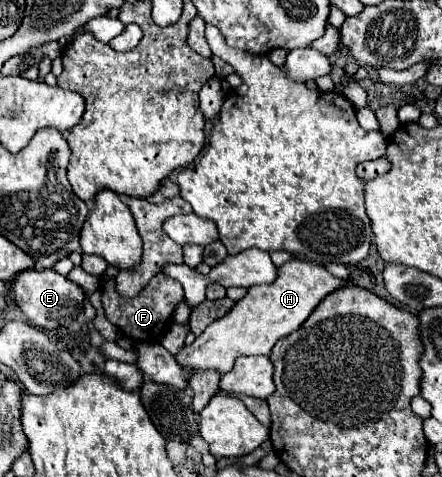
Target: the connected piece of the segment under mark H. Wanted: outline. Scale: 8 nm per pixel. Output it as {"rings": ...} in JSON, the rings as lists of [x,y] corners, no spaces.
{"rings":[[[295,259],[279,267],[279,277],[269,285],[255,285],[247,291],[247,295],[235,303],[235,307],[221,319],[213,321],[193,345],[185,345],[177,355],[177,361],[191,371],[215,369],[221,373],[231,371],[233,363],[241,355],[269,355],[273,345],[281,339],[297,331],[305,319],[313,313],[313,309],[325,299],[325,295],[349,285],[351,281],[343,281],[333,277],[323,265]]]}

